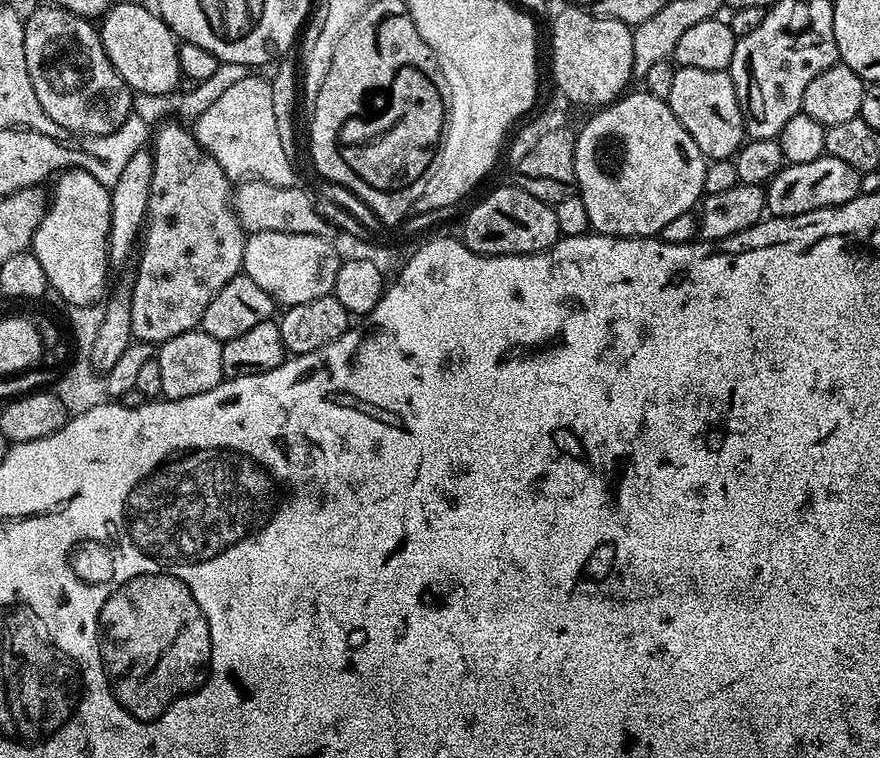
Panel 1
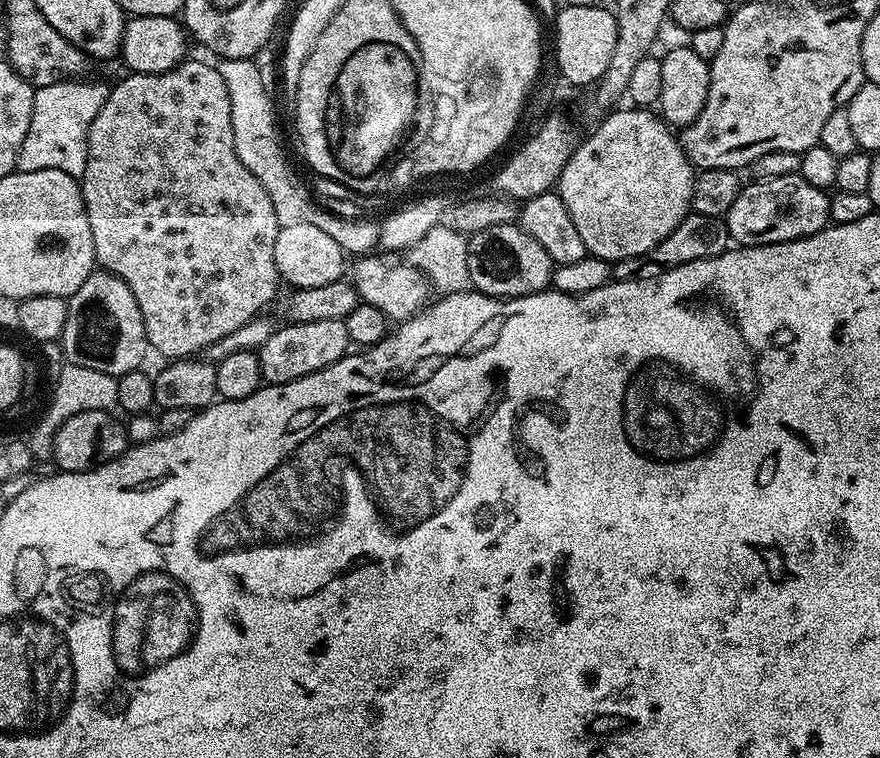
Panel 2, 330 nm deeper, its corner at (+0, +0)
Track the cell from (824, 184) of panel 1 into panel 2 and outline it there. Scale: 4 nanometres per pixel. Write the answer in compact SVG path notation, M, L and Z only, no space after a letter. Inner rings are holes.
M799 174L745 183L726 217L728 235L737 245L753 248L821 232L830 223L829 199L825 189L810 186Z

